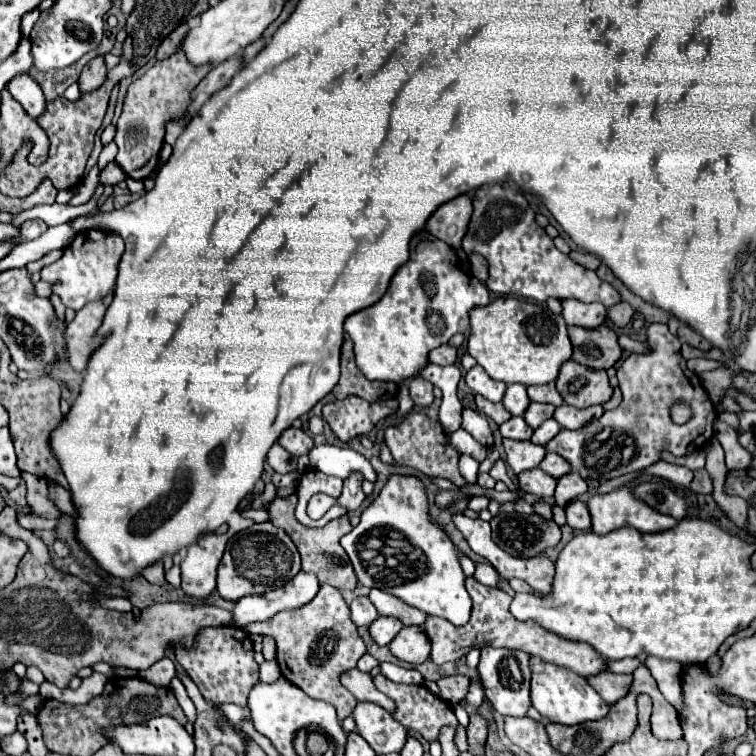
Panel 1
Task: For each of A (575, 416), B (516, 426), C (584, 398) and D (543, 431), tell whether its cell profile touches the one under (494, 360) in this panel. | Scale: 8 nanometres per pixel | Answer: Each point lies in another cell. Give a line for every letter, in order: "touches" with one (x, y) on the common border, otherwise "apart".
A: apart
B: apart
C: touches (560, 367)
D: apart

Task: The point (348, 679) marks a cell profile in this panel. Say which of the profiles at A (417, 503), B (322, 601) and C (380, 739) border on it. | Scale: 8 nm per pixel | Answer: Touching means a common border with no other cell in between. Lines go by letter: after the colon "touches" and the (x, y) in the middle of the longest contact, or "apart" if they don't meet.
A: apart
B: touches (344, 687)
C: touches (376, 704)

